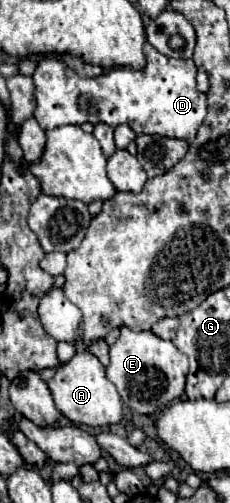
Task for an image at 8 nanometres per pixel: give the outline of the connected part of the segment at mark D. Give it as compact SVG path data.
M150 42L144 44L146 66L142 70L114 68L98 78L80 78L56 58L44 58L34 70L34 118L40 128L50 130L64 124L128 124L136 134L160 134L192 142L208 110L206 94L196 88L194 62L174 60L160 54Z

